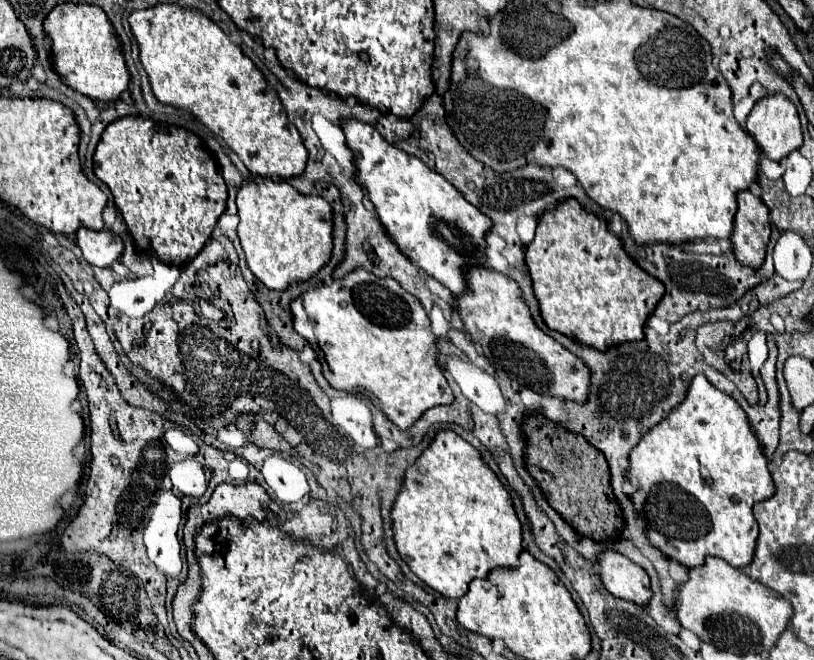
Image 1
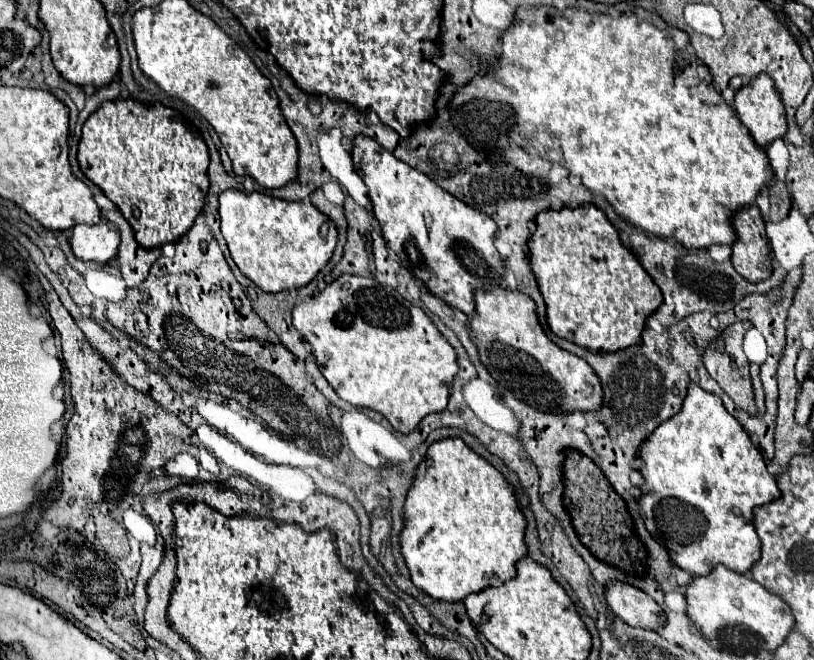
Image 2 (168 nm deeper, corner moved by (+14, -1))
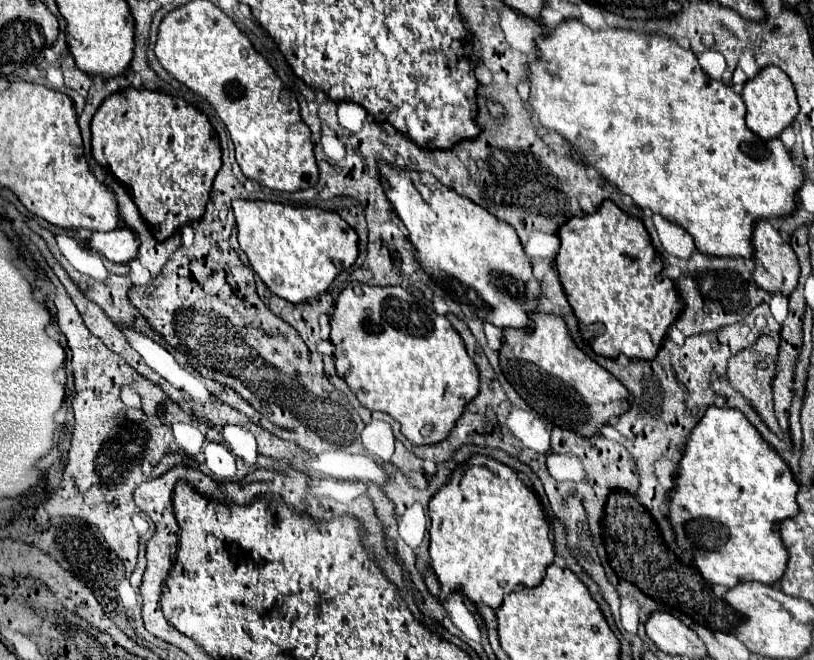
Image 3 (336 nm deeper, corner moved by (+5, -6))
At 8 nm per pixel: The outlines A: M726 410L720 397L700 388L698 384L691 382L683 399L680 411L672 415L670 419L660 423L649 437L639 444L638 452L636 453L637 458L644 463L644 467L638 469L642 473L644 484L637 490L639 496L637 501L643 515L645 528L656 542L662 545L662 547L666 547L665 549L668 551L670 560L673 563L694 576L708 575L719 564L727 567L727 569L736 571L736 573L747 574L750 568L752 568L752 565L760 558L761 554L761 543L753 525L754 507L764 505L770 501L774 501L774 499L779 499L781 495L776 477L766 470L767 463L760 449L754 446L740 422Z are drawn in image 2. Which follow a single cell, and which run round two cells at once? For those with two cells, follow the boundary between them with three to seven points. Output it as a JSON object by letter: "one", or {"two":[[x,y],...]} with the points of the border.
{"A":"one"}

